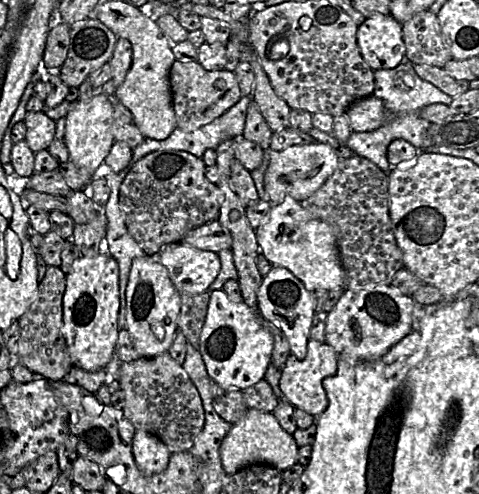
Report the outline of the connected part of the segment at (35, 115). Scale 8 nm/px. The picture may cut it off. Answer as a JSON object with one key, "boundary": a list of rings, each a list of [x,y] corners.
{"boundary":[[[43,111],[27,112],[23,122],[26,125],[25,141],[34,153],[47,149],[55,139],[56,123]]]}

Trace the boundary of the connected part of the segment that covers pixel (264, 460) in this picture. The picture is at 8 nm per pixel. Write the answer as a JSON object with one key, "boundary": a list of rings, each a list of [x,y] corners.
{"boundary":[[[248,409],[245,416],[232,425],[228,434],[224,437],[220,449],[222,467],[227,475],[233,475],[241,469],[252,464],[270,465],[283,472],[298,462],[298,449],[293,436],[288,434],[279,424],[272,412],[264,412],[256,409]]]}

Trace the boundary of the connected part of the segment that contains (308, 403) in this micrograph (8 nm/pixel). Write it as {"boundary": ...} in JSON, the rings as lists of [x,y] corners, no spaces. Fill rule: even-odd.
{"boundary":[[[309,339],[306,357],[299,360],[290,354],[282,368],[280,389],[283,397],[295,408],[302,409],[318,418],[328,407],[328,399],[322,381],[326,377],[334,376],[337,368],[338,355],[335,350],[326,342]]]}

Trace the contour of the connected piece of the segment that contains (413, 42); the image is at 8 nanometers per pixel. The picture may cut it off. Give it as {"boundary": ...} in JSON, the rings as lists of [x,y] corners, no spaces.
{"boundary":[[[429,9],[416,13],[402,24],[405,61],[443,68],[452,59],[437,15]]]}

